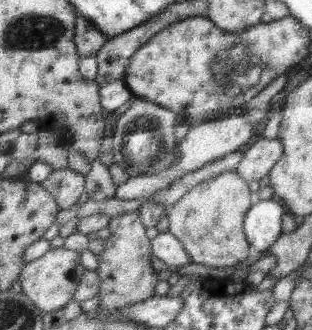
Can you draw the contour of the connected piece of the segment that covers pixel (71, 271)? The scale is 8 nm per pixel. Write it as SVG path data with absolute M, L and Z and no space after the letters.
M62 246L58 249L51 249L40 258L25 263L18 279L21 292L27 295L42 313L50 313L50 311L62 309L66 303L72 301L72 295L74 295L82 275L84 275L84 267L80 265L78 252Z

